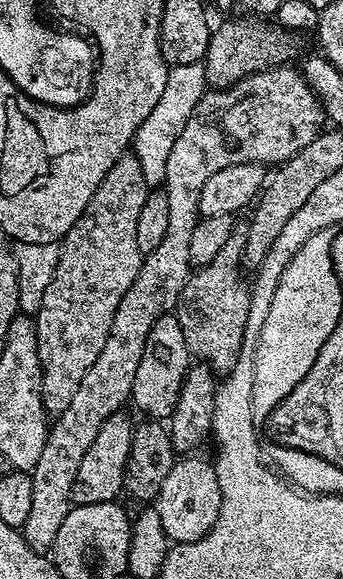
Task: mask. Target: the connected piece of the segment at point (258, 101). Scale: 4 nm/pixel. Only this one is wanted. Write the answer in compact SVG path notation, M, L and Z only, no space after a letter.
M295 67L266 69L233 83L228 89L211 89L197 103L185 129L177 136L165 168L165 192L169 199L169 227L165 239L161 239L157 251L144 256L141 271L137 279L133 279L133 287L125 291L113 315L109 339L105 339L97 363L93 363L85 379L81 379L81 387L77 387L69 407L54 418L47 431L45 447L41 447L41 459L37 459L34 469L30 470L33 503L21 532L33 551L46 554L53 547L57 530L73 507L73 479L77 479L77 467L81 467L85 451L93 447L93 439L97 439L105 419L120 412L123 404L131 401L133 375L137 375L149 330L157 319L174 310L187 278L193 272L189 243L193 240L193 227L197 227L201 219L201 187L205 187L217 171L237 163L278 167L324 132L323 104L315 97L302 72L291 68Z

